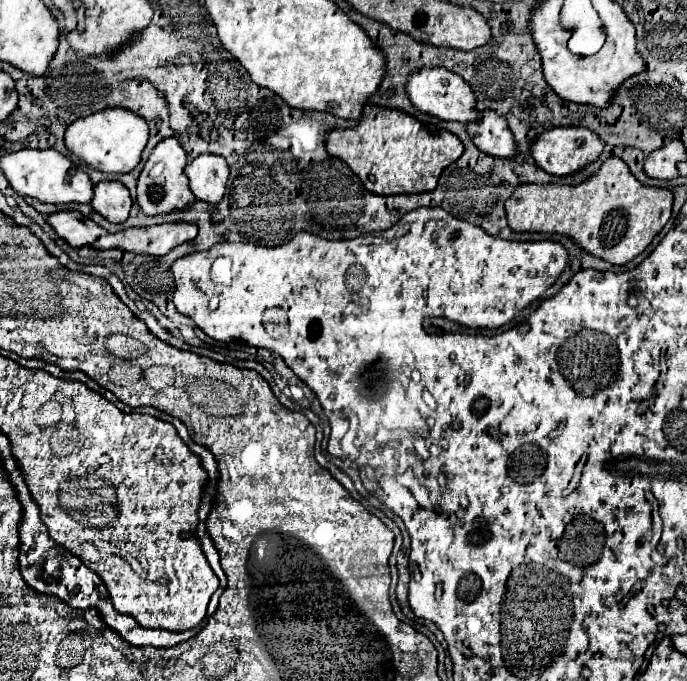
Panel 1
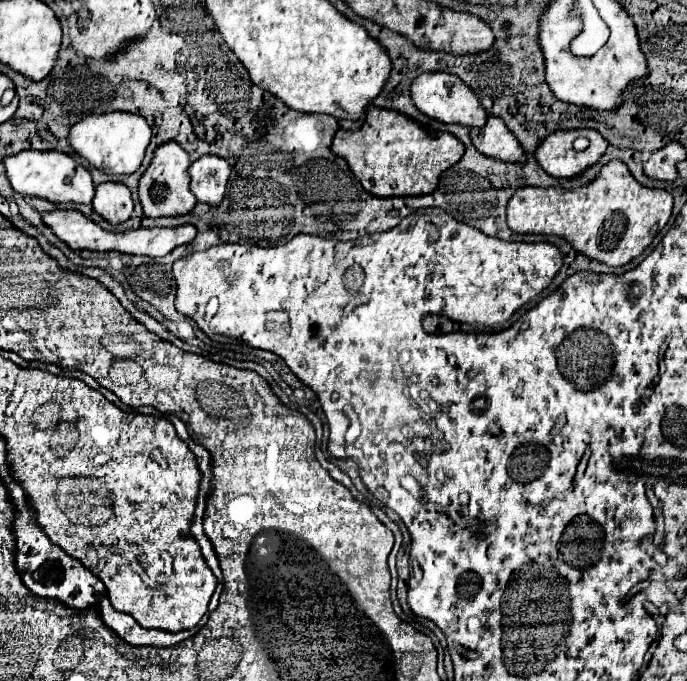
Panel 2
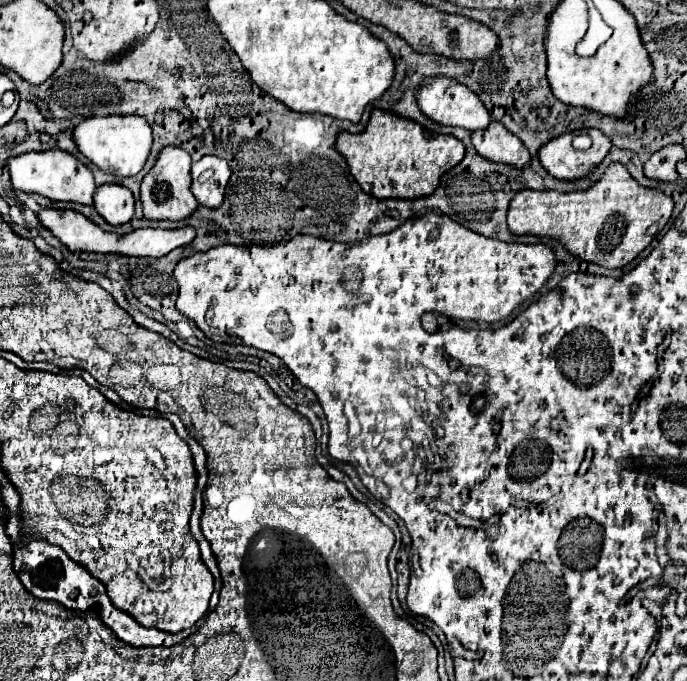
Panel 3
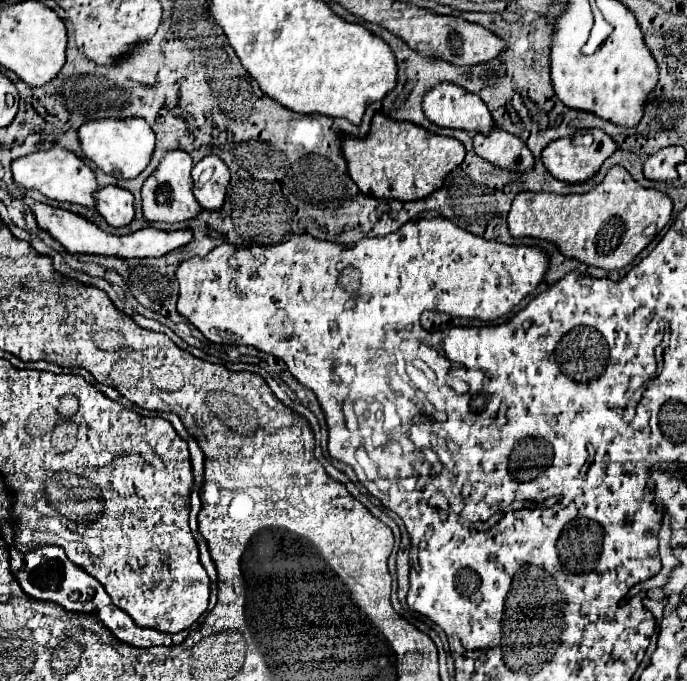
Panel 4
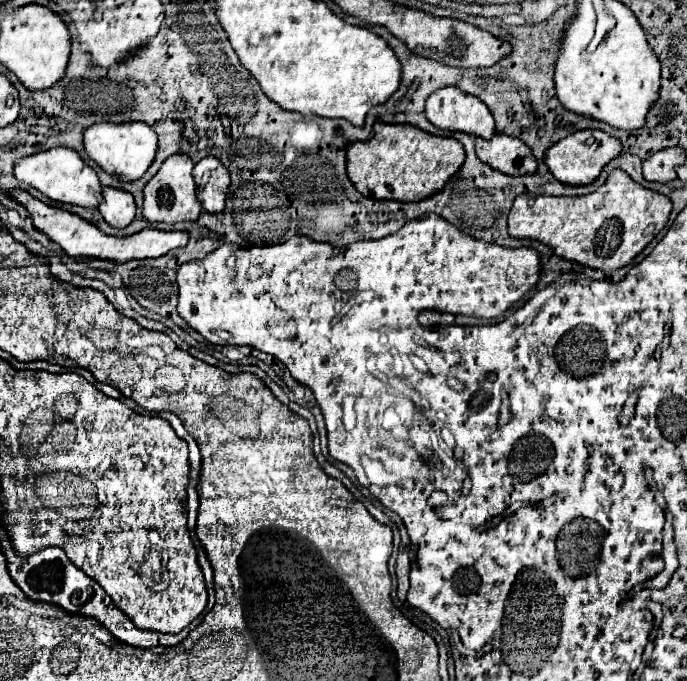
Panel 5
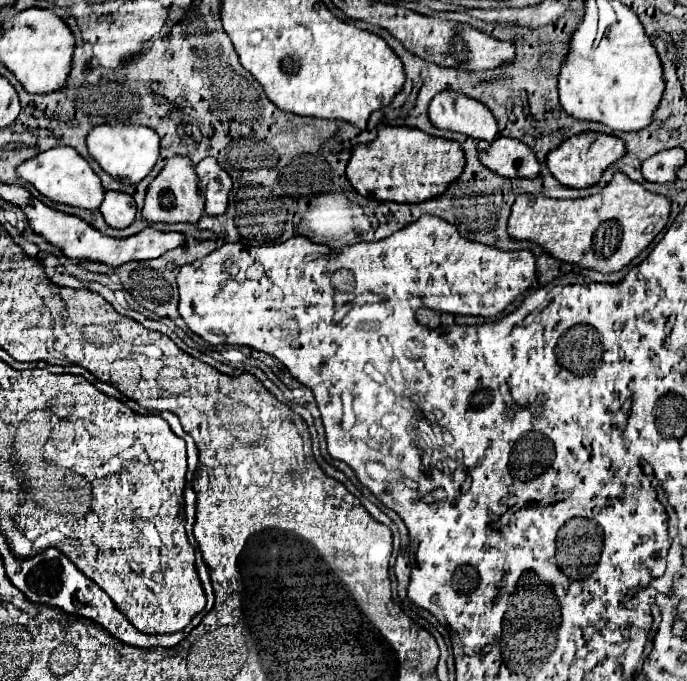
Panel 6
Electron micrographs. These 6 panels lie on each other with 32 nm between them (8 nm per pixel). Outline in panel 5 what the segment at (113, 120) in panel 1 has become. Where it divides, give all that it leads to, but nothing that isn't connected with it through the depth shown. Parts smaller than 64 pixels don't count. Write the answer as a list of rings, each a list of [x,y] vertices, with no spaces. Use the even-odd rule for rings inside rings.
[[[128,122],[128,124],[94,124],[84,132],[84,148],[88,156],[110,176],[124,178],[128,182],[134,182],[144,176],[144,172],[150,168],[150,164],[156,158],[158,150],[158,134],[144,122]]]

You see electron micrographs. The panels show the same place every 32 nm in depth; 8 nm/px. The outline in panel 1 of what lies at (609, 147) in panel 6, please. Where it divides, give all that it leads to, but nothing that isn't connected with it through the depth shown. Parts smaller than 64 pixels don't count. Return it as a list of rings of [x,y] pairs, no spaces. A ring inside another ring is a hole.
[[[552,128],[552,132],[544,132],[536,144],[532,144],[532,156],[540,168],[554,176],[570,176],[584,168],[586,164],[594,162],[604,150],[604,142],[600,136],[588,128]],[[576,140],[584,140],[584,146],[576,146]]]

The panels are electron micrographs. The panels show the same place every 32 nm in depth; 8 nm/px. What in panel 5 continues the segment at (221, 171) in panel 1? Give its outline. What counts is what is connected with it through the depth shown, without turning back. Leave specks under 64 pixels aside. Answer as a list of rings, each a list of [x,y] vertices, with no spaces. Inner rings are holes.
[[[206,156],[194,166],[194,178],[198,186],[198,196],[206,212],[216,214],[226,206],[226,194],[230,188],[230,174],[220,164],[218,158]]]

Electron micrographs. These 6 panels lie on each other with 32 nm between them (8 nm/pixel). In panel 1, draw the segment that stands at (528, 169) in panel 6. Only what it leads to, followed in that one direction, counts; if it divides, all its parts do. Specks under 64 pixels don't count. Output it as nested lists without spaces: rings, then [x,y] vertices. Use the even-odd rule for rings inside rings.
[[[484,110],[480,124],[468,124],[468,134],[476,144],[476,148],[488,156],[508,160],[514,160],[518,156],[516,140],[510,128],[504,124],[502,116],[496,116],[496,112]]]

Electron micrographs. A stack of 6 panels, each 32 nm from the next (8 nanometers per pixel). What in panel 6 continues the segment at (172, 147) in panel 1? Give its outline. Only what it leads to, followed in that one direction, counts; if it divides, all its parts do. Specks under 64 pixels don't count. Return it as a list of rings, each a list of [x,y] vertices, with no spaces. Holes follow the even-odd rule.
[[[184,156],[170,158],[168,164],[162,168],[162,172],[148,186],[142,216],[148,222],[198,224],[202,214],[204,214],[204,198],[198,192],[198,178],[196,178],[196,172],[194,172],[194,164],[190,162],[190,158],[184,158]]]

